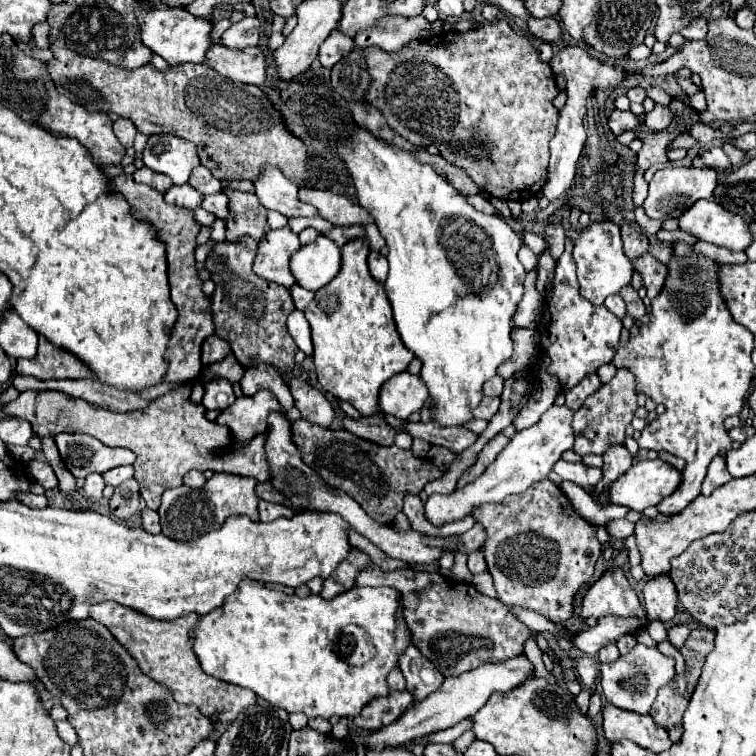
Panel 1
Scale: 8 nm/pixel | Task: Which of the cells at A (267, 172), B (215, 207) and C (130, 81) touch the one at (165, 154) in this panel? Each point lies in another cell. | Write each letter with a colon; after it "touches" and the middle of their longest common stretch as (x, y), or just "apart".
A: apart
B: apart
C: touches (181, 138)

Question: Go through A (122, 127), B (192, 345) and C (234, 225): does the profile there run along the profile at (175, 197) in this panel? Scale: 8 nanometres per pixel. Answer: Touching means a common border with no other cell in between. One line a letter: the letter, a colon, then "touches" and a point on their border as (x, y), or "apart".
A: apart
B: touches (175, 205)
C: apart

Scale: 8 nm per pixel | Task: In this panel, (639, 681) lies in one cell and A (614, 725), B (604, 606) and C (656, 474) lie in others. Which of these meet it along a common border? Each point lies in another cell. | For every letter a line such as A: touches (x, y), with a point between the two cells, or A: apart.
A: touches (626, 710)
B: apart
C: apart

